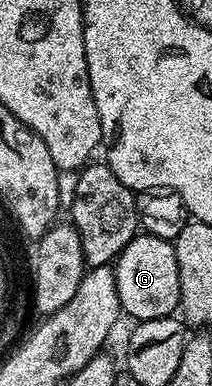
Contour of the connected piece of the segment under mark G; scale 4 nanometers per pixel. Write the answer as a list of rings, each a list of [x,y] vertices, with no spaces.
[[[144,231],[138,232],[137,236],[123,247],[123,251],[115,262],[115,283],[119,291],[119,303],[122,314],[126,318],[134,317],[134,322],[150,321],[160,317],[172,317],[178,312],[181,304],[181,287],[179,285],[179,263],[175,259],[175,244],[164,241],[155,235]]]

